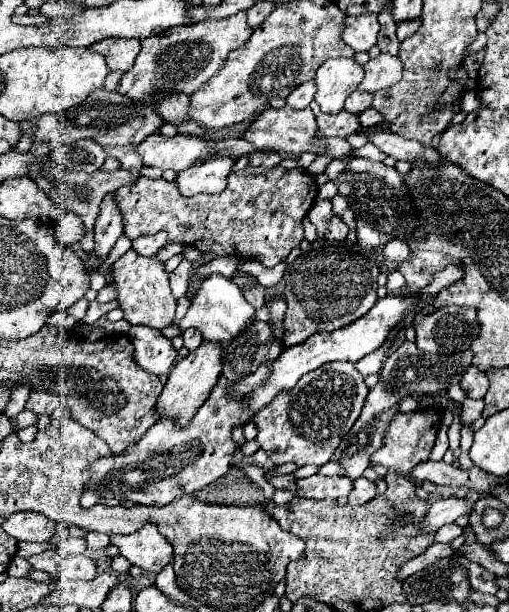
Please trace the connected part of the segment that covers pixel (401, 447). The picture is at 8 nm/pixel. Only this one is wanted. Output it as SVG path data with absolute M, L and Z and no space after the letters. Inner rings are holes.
M437 409L417 411L417 413L409 413L409 415L397 413L389 425L387 435L385 435L385 445L371 455L371 463L393 469L399 475L411 475L411 471L417 463L429 459L429 453L433 449L439 425L441 425L441 417L439 417Z

